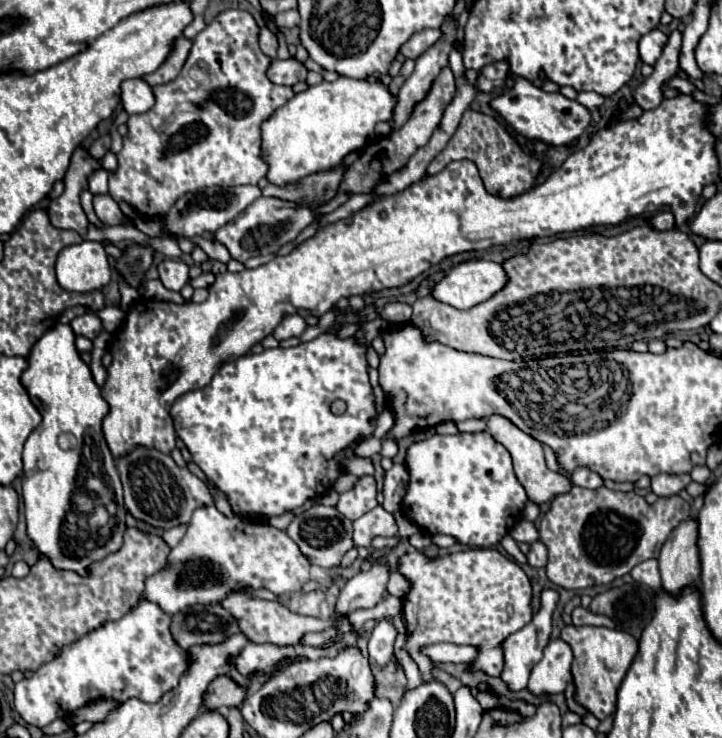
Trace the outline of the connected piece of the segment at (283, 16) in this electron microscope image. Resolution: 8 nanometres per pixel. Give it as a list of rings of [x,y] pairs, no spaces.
[[[297,9],[283,11],[283,13],[277,13],[273,19],[275,19],[277,27],[295,27],[295,25],[299,25],[299,11]]]

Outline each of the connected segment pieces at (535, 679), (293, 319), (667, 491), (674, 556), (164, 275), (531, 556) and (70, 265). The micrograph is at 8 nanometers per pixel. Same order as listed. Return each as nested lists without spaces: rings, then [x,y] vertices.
[[[553,639],[543,649],[543,659],[531,669],[529,691],[535,695],[563,693],[571,681],[573,651],[563,639]]]
[[[285,315],[281,321],[279,321],[279,325],[275,327],[275,331],[273,331],[273,337],[277,339],[277,341],[281,341],[281,339],[289,339],[289,337],[301,337],[301,333],[307,329],[307,323],[305,323],[305,319],[301,317],[301,315]]]
[[[659,473],[651,479],[651,489],[659,497],[669,497],[669,495],[677,495],[681,489],[685,489],[689,485],[689,481],[691,481],[691,477],[687,473],[681,473],[681,475]]]
[[[689,517],[665,541],[659,555],[661,587],[667,593],[679,593],[685,585],[697,585],[701,573],[701,559],[697,547],[697,521]]]
[[[165,259],[157,265],[159,279],[171,291],[181,291],[189,281],[189,267],[181,259]]]
[[[535,541],[531,543],[531,549],[527,553],[527,561],[531,567],[545,567],[547,563],[547,549],[541,541]]]
[[[97,241],[65,247],[57,257],[57,281],[65,291],[87,293],[101,289],[111,279],[107,253]]]

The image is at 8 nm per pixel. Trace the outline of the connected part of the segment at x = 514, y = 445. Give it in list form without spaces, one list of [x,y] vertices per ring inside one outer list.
[[[495,413],[495,415],[489,415],[485,421],[487,421],[487,431],[493,435],[493,439],[499,441],[499,443],[511,453],[515,475],[517,475],[519,483],[525,487],[527,497],[529,497],[533,503],[537,503],[537,505],[547,503],[547,501],[551,501],[557,493],[567,493],[567,491],[571,489],[571,483],[569,483],[563,475],[551,471],[551,469],[545,465],[543,445],[541,445],[537,439],[533,439],[531,435],[527,435],[525,431],[521,431],[517,425],[513,425],[513,423],[511,423],[507,417],[503,417],[503,415],[497,415],[497,413]]]

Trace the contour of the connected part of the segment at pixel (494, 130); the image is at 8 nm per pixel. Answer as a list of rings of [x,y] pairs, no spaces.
[[[467,109],[463,113],[463,119],[455,131],[455,135],[449,139],[447,147],[429,163],[427,167],[427,175],[435,175],[439,173],[447,163],[451,163],[453,159],[469,159],[469,161],[477,161],[477,169],[481,173],[481,179],[485,183],[485,189],[491,193],[491,195],[499,195],[503,199],[509,199],[509,197],[517,197],[525,191],[531,189],[539,169],[541,169],[541,163],[539,159],[527,155],[515,141],[513,137],[489,115],[483,115],[483,113],[477,113],[473,109]]]

